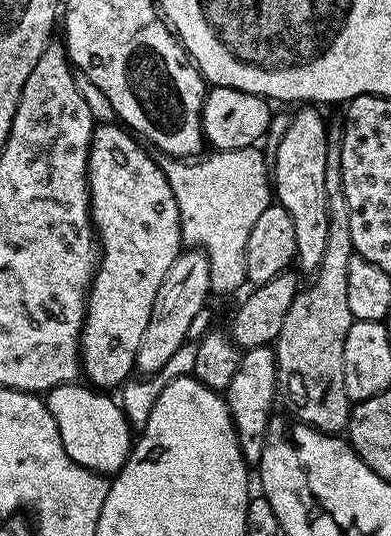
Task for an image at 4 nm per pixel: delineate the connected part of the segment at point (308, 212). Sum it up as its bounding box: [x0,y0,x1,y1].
[271,107,329,274]

